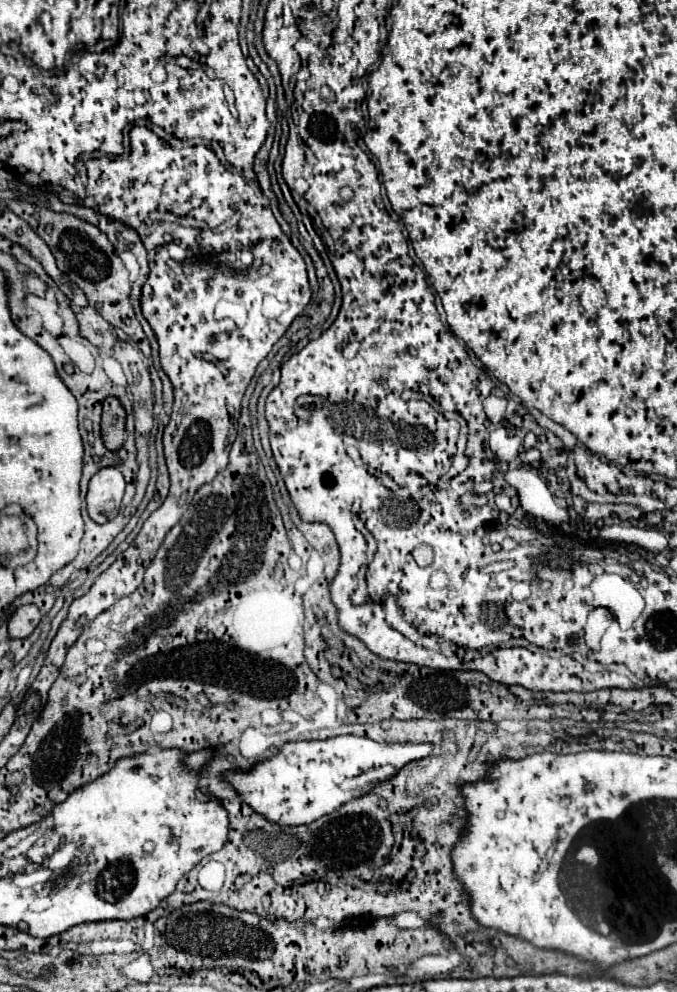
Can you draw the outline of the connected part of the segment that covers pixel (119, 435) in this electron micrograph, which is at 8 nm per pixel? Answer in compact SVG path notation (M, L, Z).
M106 397L102 413L102 439L110 451L118 451L126 439L126 411L116 397Z

